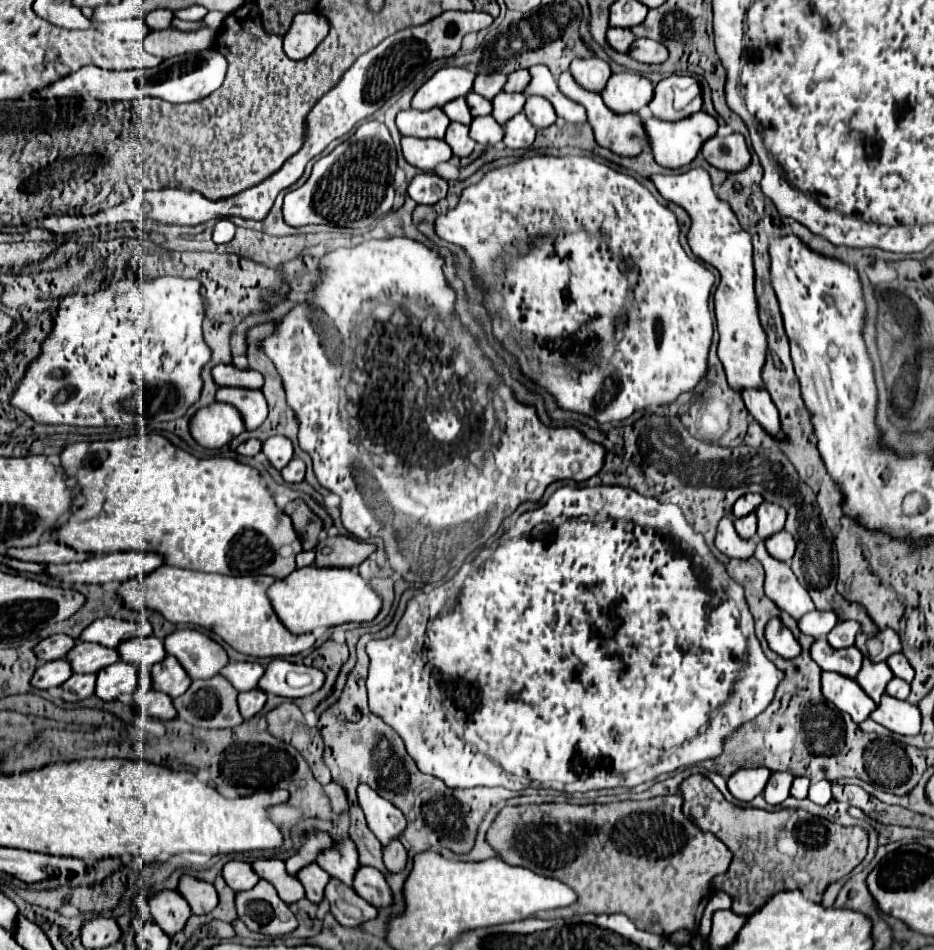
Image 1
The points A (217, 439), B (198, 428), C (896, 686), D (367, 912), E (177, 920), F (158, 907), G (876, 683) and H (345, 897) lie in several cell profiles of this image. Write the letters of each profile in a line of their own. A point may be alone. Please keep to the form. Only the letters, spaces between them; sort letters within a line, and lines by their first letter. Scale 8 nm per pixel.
A B
C
D H
E F
G

